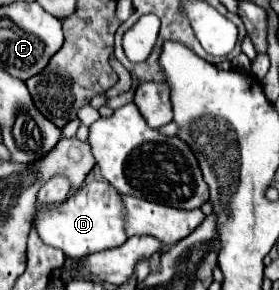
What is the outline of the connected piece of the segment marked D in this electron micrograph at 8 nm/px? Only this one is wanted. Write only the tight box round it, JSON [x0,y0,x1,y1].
[35,180,127,258]

